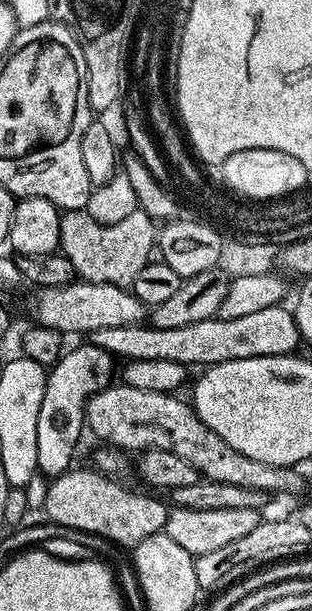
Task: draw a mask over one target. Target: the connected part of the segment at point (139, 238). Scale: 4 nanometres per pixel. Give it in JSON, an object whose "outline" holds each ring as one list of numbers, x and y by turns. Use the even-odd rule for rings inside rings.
{"outline":[[85,210,76,212,63,211,60,215,60,242,58,243,58,246,62,255,68,258,68,262,72,262,75,273,77,273,85,283,111,284,112,286,118,286,120,288,130,288,131,285,133,285,136,274,140,274,140,270,144,270,144,266,151,263,152,256,150,256,150,251,153,253,156,248,156,224,155,221,150,219,148,213,141,210,128,214,128,218,123,218,120,222,116,222,115,224,101,224,100,222,96,222,96,218,92,218]]}

